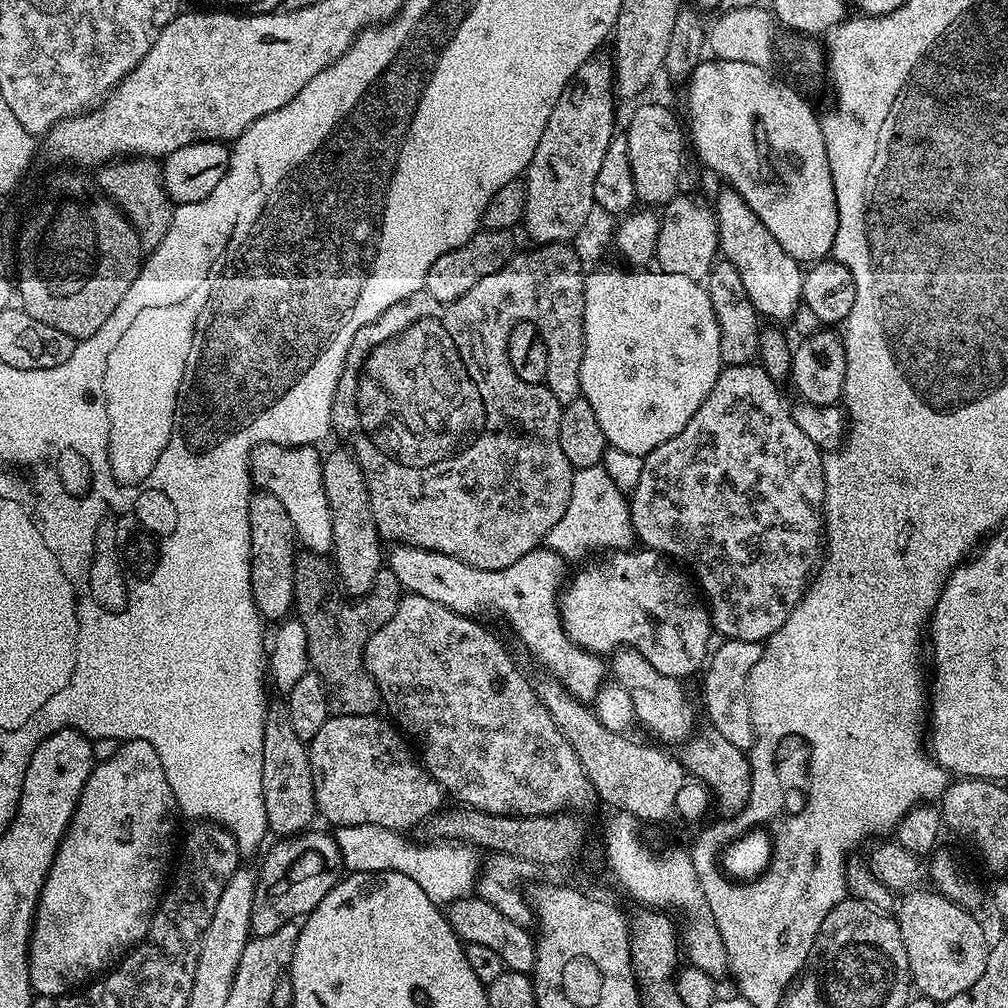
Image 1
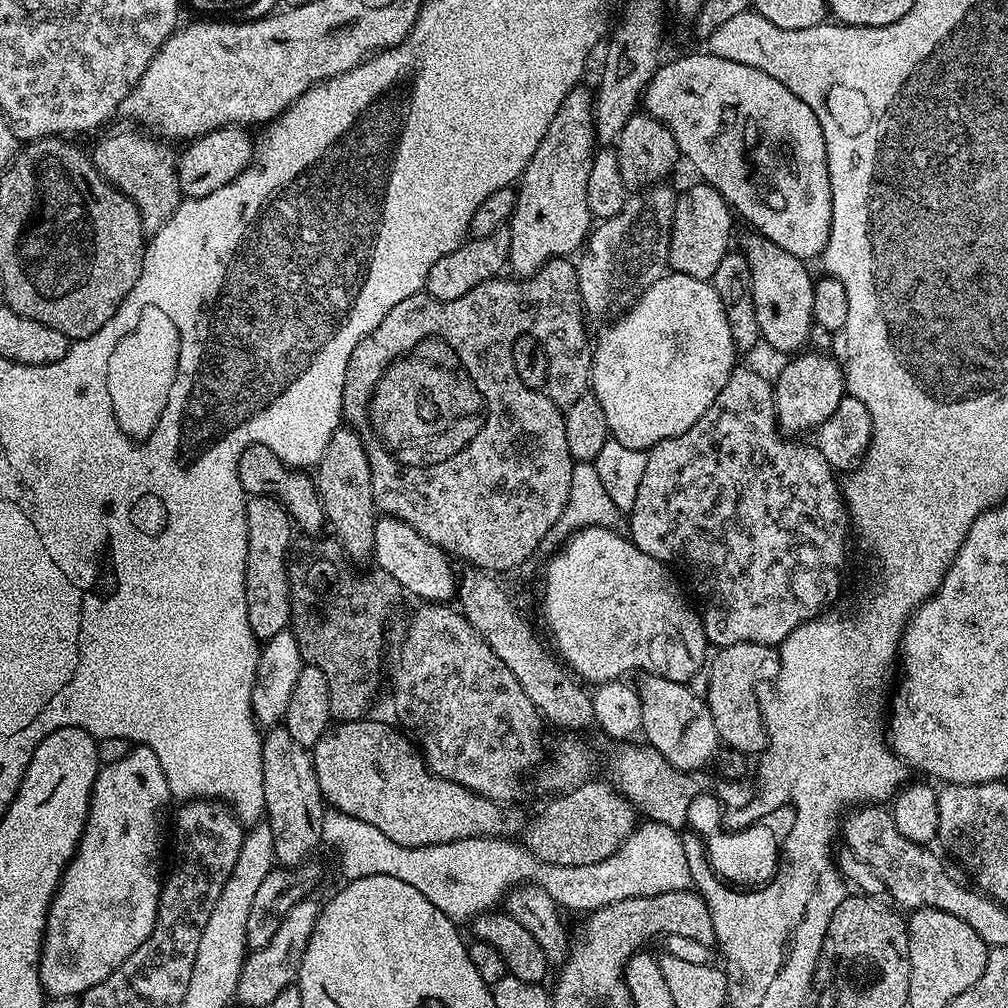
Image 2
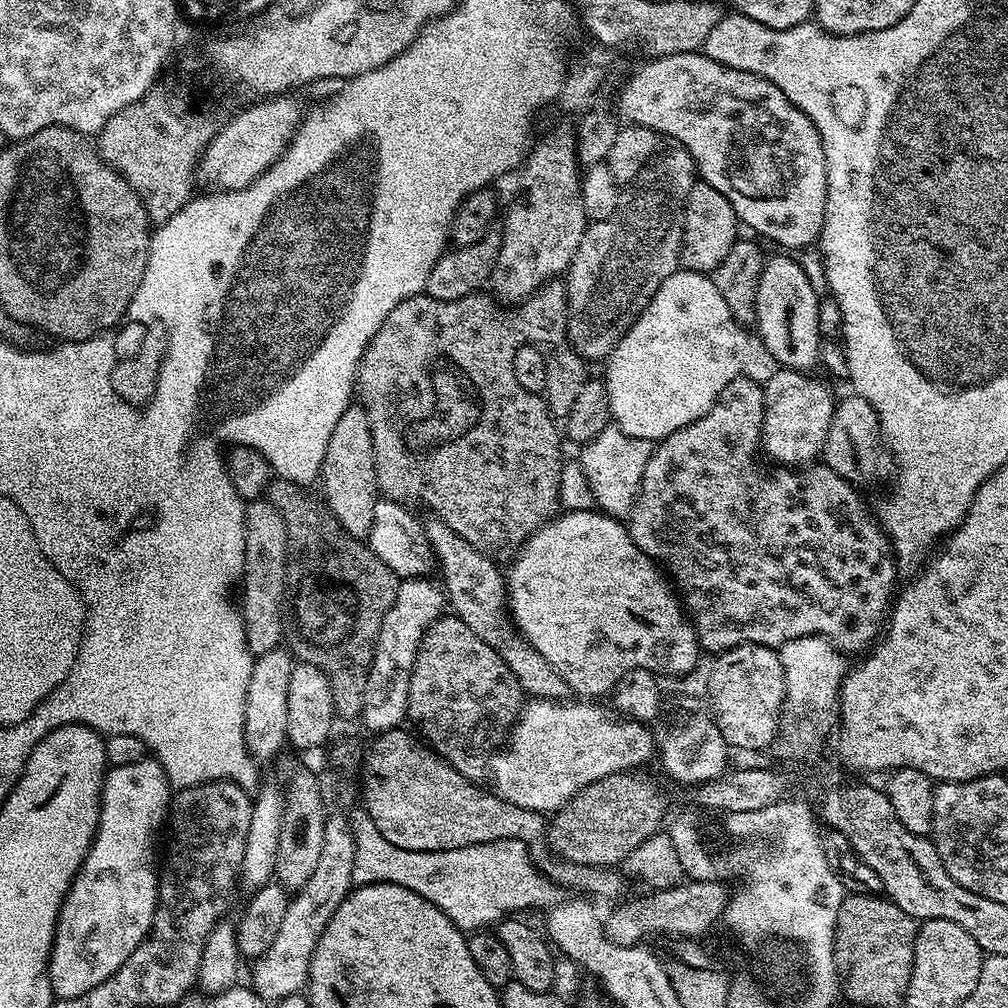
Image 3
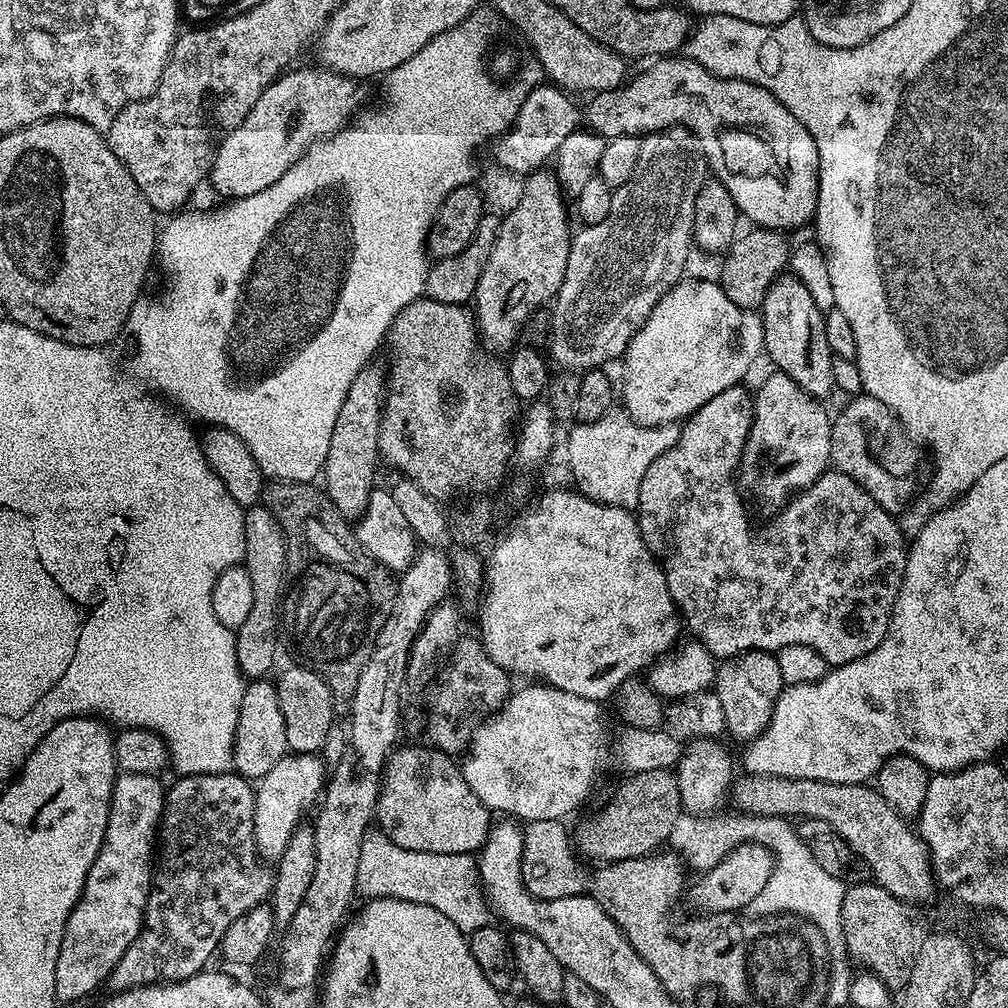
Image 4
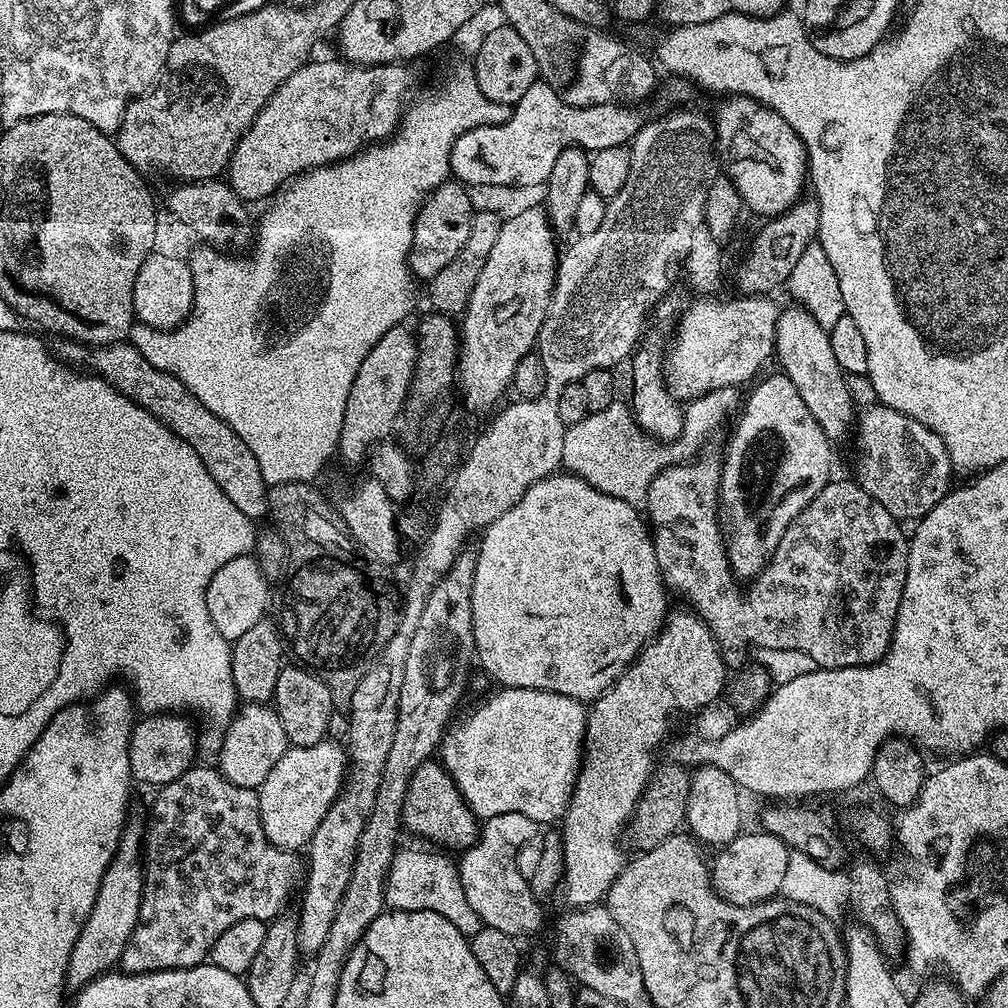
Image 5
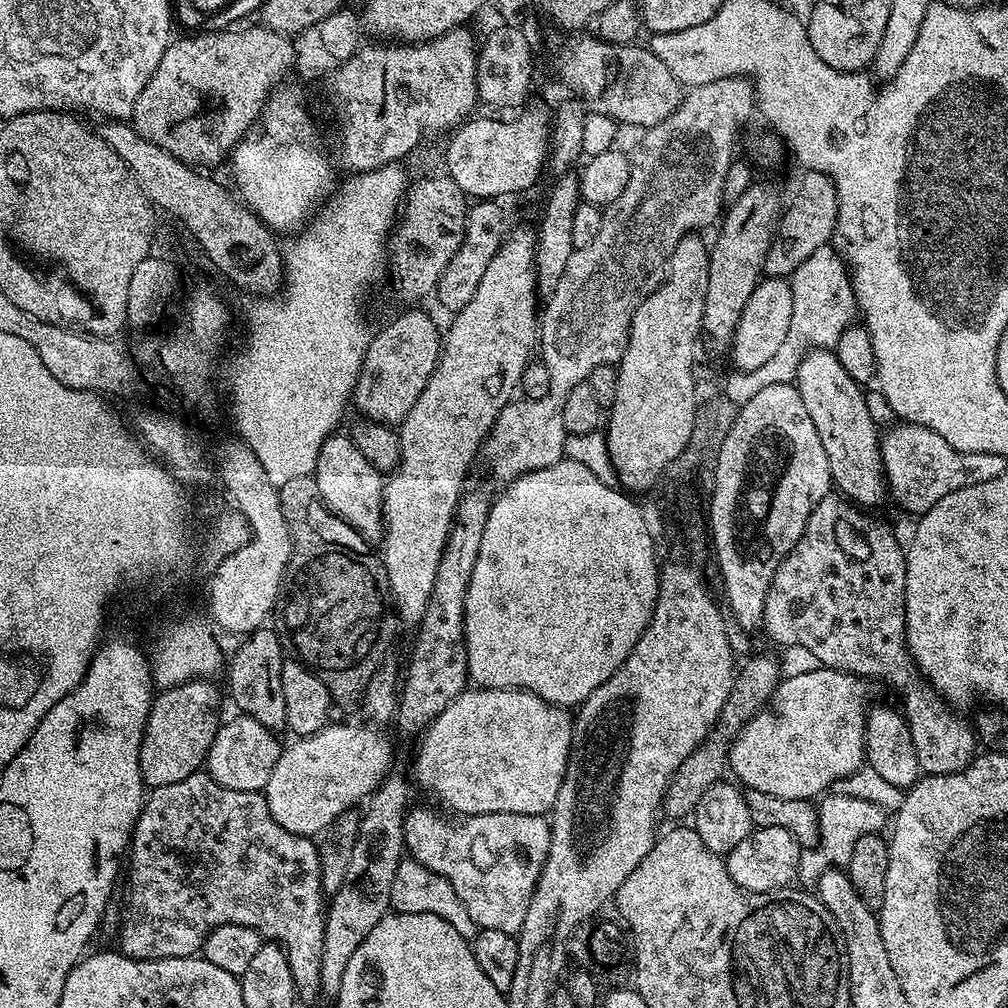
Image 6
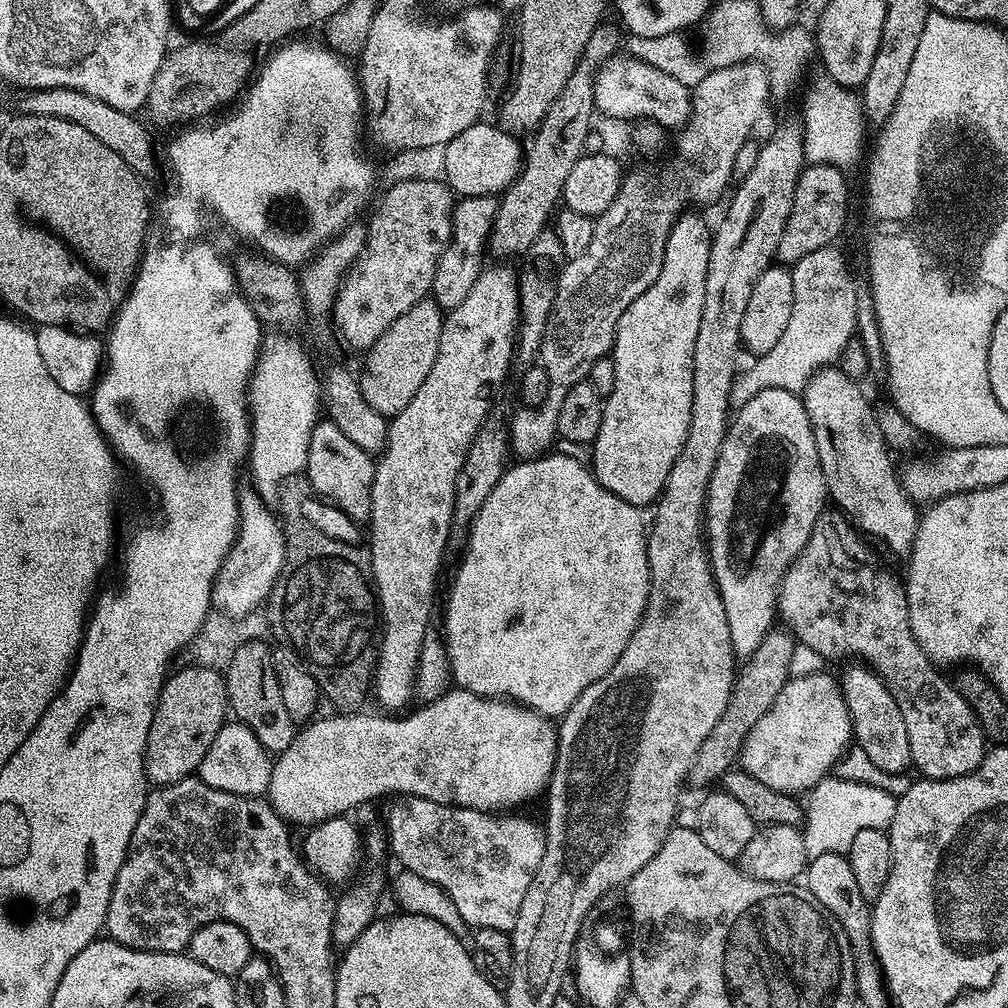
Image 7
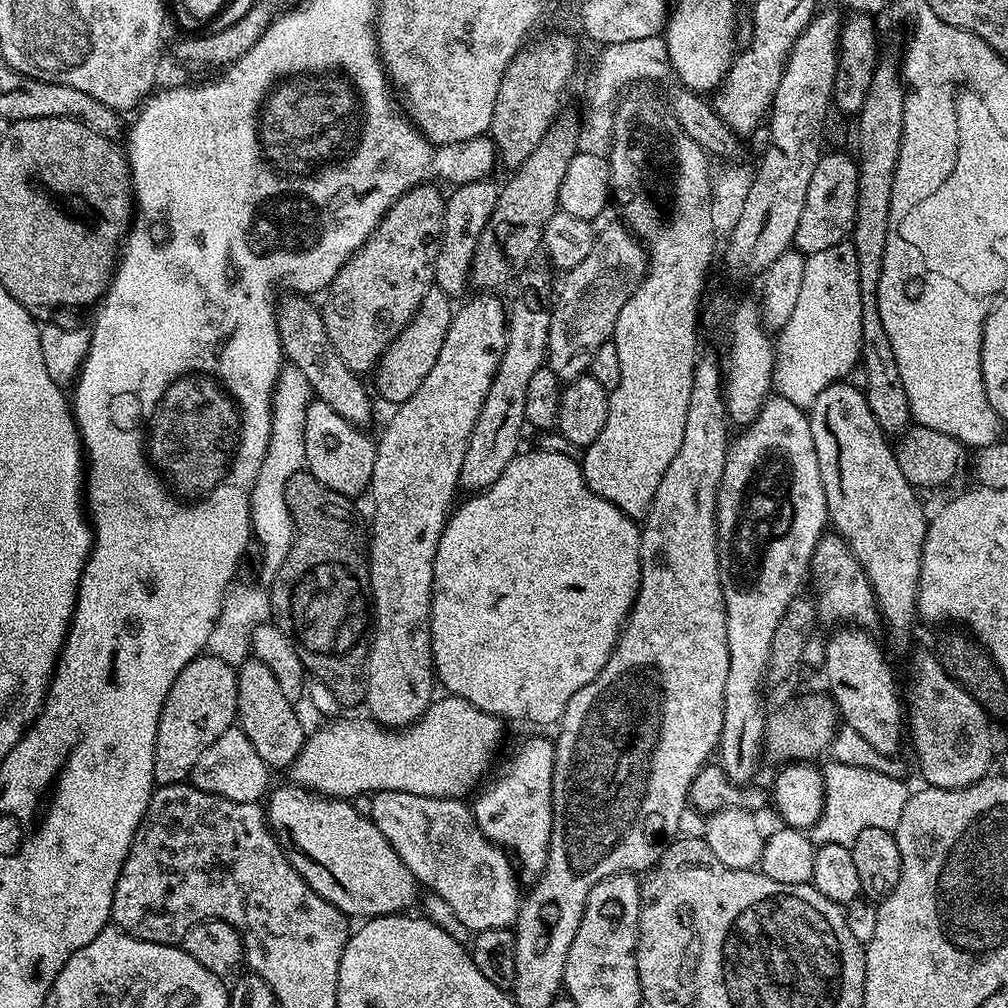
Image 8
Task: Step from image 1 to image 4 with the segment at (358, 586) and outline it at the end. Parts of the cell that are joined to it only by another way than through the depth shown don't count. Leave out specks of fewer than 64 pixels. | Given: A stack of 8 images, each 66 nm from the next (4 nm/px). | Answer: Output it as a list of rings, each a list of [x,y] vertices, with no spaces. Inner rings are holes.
[[[369,362],[364,369],[350,382],[350,390],[346,390],[346,402],[342,402],[342,410],[338,410],[338,422],[334,422],[334,434],[330,434],[330,450],[326,450],[326,462],[322,473],[324,488],[328,491],[328,500],[336,507],[340,516],[345,516],[351,522],[359,521],[364,515],[366,506],[370,502],[370,494],[377,487],[376,463],[380,464],[382,457],[379,450],[379,430],[383,420],[383,410],[386,397],[386,372]]]

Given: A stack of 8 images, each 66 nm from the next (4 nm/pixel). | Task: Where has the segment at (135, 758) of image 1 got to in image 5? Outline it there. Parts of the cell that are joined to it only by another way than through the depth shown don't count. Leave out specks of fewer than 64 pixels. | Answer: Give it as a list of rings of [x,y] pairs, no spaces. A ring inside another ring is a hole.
[[[135,818],[129,819],[120,836],[120,844],[116,848],[114,858],[102,878],[102,886],[98,886],[98,898],[94,908],[90,910],[88,921],[78,934],[78,942],[70,950],[68,975],[66,984],[69,989],[79,990],[91,980],[115,969],[120,962],[122,950],[126,950],[126,942],[138,922],[138,910],[142,902],[142,886],[144,885],[144,834],[146,828]]]

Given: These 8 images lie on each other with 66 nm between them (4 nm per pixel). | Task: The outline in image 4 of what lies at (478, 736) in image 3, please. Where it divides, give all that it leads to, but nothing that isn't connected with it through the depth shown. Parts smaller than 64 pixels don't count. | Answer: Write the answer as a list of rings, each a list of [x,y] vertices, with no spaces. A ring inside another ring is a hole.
[[[476,638],[461,639],[453,647],[450,659],[452,661],[444,677],[443,672],[439,677],[440,685],[433,690],[428,700],[428,736],[432,739],[429,740],[431,747],[439,748],[441,752],[456,758],[471,745],[476,729],[508,703],[510,673],[498,666],[490,654],[486,654],[483,644]]]

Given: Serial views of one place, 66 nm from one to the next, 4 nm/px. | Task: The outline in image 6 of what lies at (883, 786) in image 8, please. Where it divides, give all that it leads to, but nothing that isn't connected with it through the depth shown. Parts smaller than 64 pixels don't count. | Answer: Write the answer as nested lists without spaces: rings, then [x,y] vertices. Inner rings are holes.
[[[825,795],[818,806],[819,816],[819,845],[813,849],[805,849],[800,854],[799,877],[810,884],[829,866],[844,868],[850,862],[854,852],[854,845],[859,838],[879,833],[883,824],[886,824],[885,811],[870,801],[848,797],[846,795]],[[823,801],[823,802],[822,802]],[[885,818],[885,820],[884,820]]]

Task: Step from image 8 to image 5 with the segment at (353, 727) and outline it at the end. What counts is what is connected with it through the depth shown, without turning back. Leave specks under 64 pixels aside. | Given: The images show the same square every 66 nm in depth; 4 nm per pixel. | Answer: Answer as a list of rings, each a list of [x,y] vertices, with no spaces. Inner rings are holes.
[[[501,687],[496,691],[500,692],[494,693],[485,704],[478,705],[469,716],[462,717],[460,721],[457,719],[445,731],[438,749],[439,759],[450,774],[452,781],[458,786],[462,798],[468,803],[472,813],[481,821],[494,818],[498,814],[526,814],[526,818],[530,818],[538,826],[552,824],[555,820],[557,823],[563,817],[564,811],[568,808],[568,803],[572,797],[572,788],[576,785],[576,774],[580,767],[580,761],[584,751],[584,731],[586,730],[586,722],[588,721],[588,708],[581,701],[570,698],[566,694],[543,692],[537,688]],[[332,738],[320,740],[314,746],[289,747],[274,762],[274,770],[266,774],[266,782],[259,786],[260,793],[260,817],[262,818],[262,830],[266,830],[266,838],[274,846],[289,850],[303,849],[312,841],[314,830],[318,830],[318,822],[326,818],[326,810],[335,802],[336,795],[344,787],[346,779],[346,748],[343,743],[335,744]]]

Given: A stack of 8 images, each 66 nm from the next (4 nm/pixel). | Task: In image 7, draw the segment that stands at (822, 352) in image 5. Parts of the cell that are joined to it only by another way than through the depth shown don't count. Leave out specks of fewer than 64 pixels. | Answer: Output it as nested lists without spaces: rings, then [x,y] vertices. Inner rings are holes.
[[[829,366],[821,368],[810,378],[802,393],[802,399],[806,414],[810,418],[810,426],[814,430],[814,442],[818,446],[818,458],[831,503],[833,500],[836,503],[833,505],[843,512],[865,537],[873,541],[881,540],[894,555],[903,557],[911,552],[916,528],[920,524],[918,508],[900,485],[900,472],[892,465],[893,453],[878,430],[873,405],[868,405],[868,400],[860,388],[863,387],[857,381],[846,378],[841,368]]]

